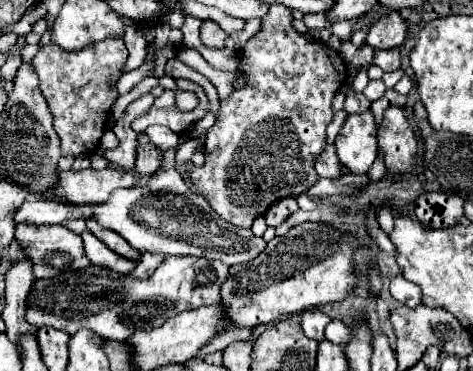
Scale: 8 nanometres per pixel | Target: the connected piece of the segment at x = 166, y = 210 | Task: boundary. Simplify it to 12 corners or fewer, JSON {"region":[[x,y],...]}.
{"region":[[160,150],[150,184],[102,204],[28,200],[16,222],[96,220],[140,254],[226,266],[264,248]]}

